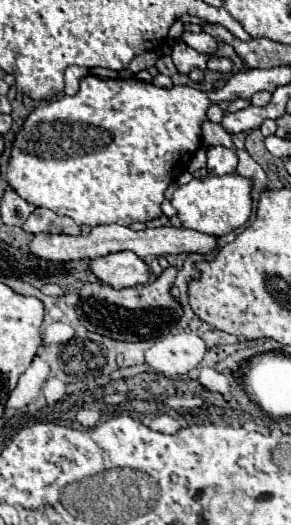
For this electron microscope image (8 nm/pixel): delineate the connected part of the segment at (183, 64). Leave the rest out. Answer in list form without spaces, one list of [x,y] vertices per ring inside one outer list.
[[[177,41],[173,45],[173,53],[171,53],[171,59],[177,67],[179,73],[189,73],[191,69],[199,67],[199,69],[205,69],[207,67],[207,61],[211,59],[211,55],[203,55],[203,53],[197,53],[195,49],[191,49],[189,45],[185,45],[183,41]]]

